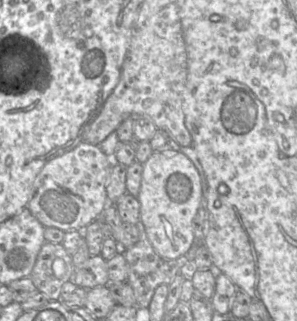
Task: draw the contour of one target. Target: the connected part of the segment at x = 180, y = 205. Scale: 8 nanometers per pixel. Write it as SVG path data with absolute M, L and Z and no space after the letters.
M154 151L143 163L140 190L140 221L154 250L165 259L185 255L194 242L194 217L202 199L200 174L179 151Z

